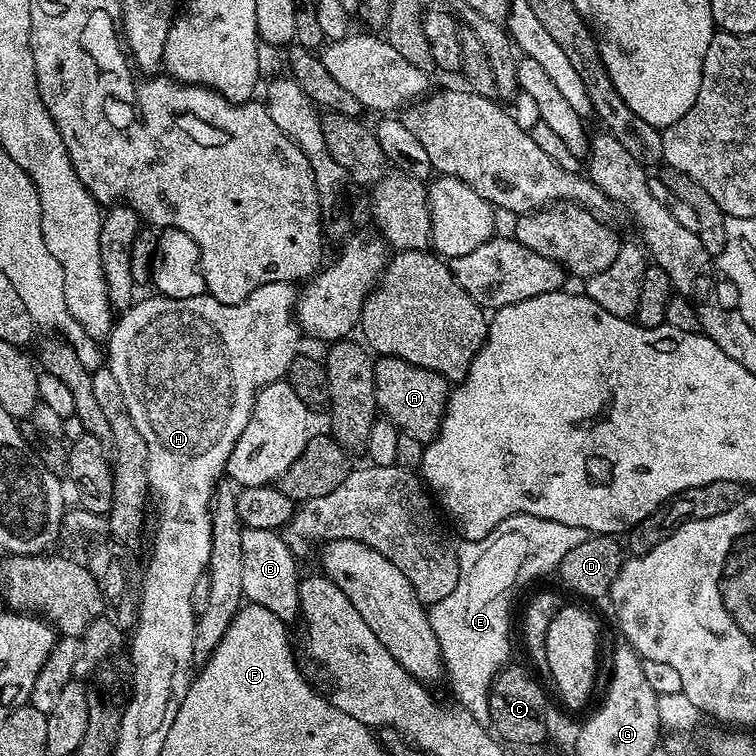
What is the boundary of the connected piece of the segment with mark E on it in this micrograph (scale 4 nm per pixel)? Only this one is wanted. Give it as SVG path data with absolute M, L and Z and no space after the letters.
M511 516L506 518L506 522L502 522L498 526L494 526L492 533L481 540L464 540L458 548L460 557L460 582L454 594L450 594L446 598L442 598L442 602L438 607L432 606L428 608L428 617L430 618L430 626L434 630L434 634L438 638L438 646L440 647L440 657L444 660L444 670L447 679L452 679L452 692L456 695L455 703L459 707L464 708L467 712L482 725L487 725L490 721L490 706L488 705L488 691L492 689L492 679L509 663L508 655L512 652L512 636L508 631L512 628L512 599L516 596L516 587L520 584L520 575L523 574L528 580L536 580L539 576L544 576L547 572L555 573L560 567L562 558L566 558L566 554L570 554L570 550L580 543L586 542L589 532L582 530L578 526L562 526L562 522L550 522L546 518L534 518L533 516Z

